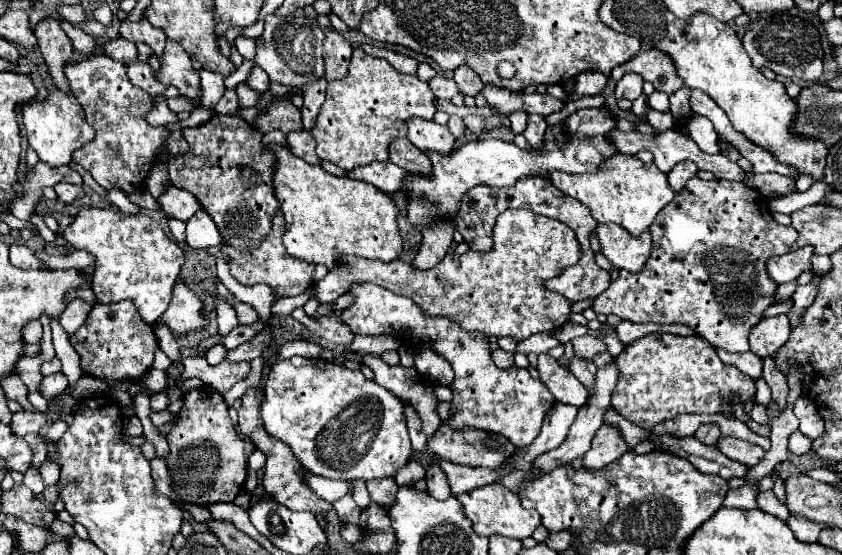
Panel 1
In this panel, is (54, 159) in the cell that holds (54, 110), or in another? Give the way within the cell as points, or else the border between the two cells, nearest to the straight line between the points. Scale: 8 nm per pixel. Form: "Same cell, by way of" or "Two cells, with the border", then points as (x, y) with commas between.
Same cell, by way of (54, 135)

